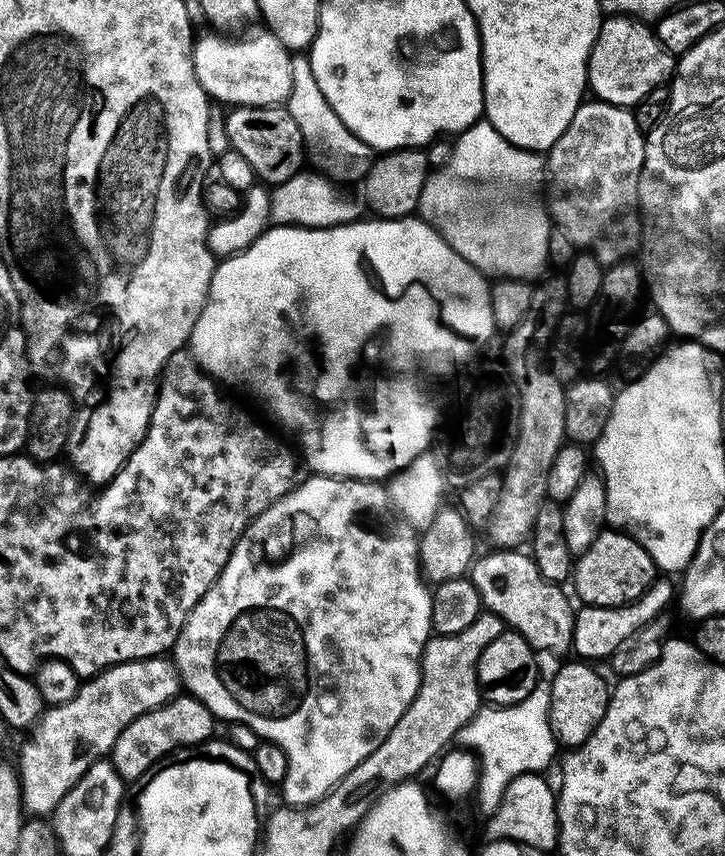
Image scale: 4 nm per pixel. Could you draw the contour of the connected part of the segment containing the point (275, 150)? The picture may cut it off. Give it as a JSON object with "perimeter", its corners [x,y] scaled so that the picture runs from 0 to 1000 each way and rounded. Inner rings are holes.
{"perimeter":[[[326,124],[316,131],[320,132],[309,140],[309,159],[320,167],[316,168],[319,176],[334,180],[366,216],[379,217],[400,209],[406,195],[401,185],[392,182],[392,173],[403,168],[406,146],[396,127],[392,124]]]}

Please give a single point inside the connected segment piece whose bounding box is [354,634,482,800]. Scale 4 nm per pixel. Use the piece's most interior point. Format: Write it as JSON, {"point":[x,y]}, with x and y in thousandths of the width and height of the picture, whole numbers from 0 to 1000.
{"point":[619,812]}

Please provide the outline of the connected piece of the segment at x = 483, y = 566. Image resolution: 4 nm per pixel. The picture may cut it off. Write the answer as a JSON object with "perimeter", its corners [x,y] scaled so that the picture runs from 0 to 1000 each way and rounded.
{"perimeter":[[[673,645],[658,648],[651,655],[648,676],[652,693],[680,715],[697,724],[702,735],[717,738],[734,751],[741,759],[749,757],[783,757],[789,751],[789,730],[792,725],[790,711],[783,711],[778,696],[772,693],[774,683],[767,680],[749,678],[745,669],[739,667],[739,658],[732,648],[723,645]]]}

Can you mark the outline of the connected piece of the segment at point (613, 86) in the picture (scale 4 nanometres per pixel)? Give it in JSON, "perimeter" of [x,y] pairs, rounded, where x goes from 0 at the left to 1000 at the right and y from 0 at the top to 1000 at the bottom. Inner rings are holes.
{"perimeter":[[[839,16],[829,22],[825,44],[811,69],[811,103],[823,118],[872,129],[926,95],[934,67],[888,28],[892,27],[887,22],[865,16]]]}

